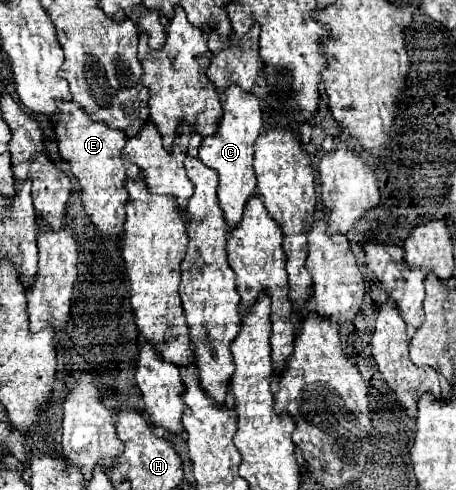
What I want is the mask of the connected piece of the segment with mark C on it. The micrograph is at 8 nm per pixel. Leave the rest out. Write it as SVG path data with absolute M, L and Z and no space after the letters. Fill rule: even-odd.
M230 84L224 90L222 108L224 108L224 112L222 112L220 122L216 124L216 134L202 138L202 144L198 148L198 158L206 166L214 168L220 176L218 200L220 200L220 208L224 210L226 224L228 224L228 228L232 228L240 222L246 200L258 190L256 174L252 170L252 158L254 158L252 144L262 130L262 110L260 110L258 96L240 90L240 86L236 86L236 84Z

